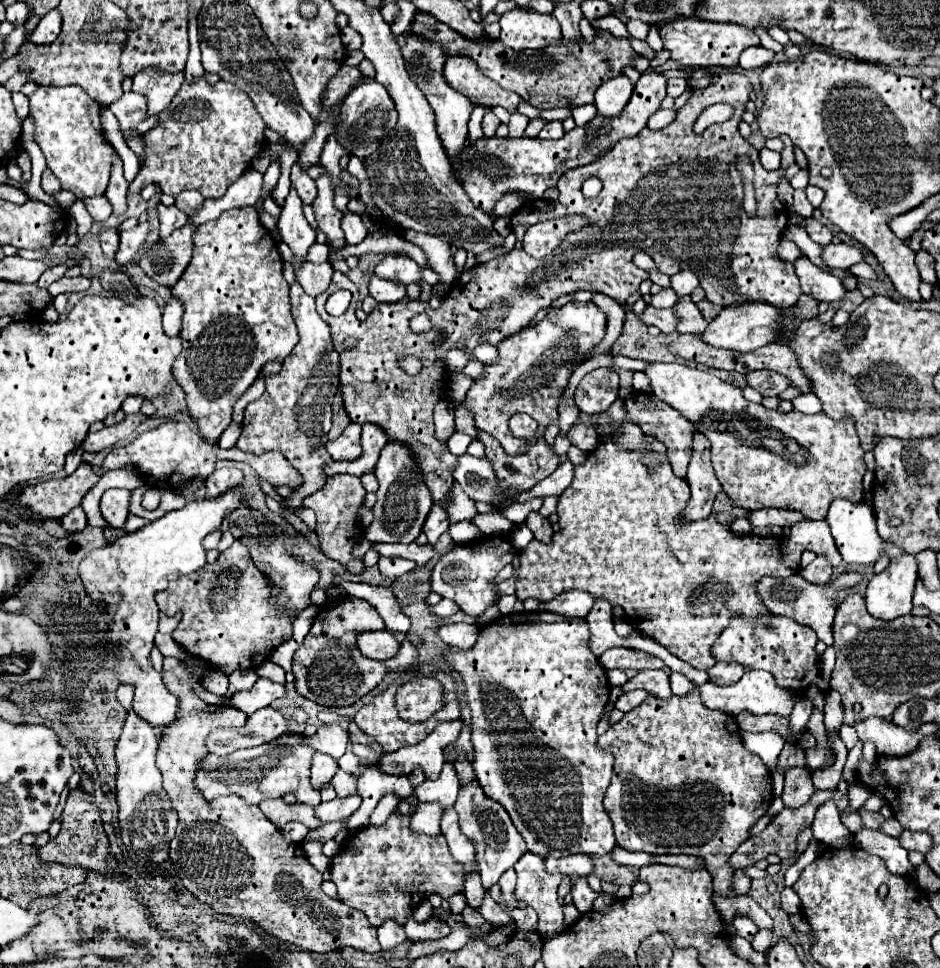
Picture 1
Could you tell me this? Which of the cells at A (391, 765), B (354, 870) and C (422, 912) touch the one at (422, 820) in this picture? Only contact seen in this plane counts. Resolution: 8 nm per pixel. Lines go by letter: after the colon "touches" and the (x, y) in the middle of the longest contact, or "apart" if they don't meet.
A: apart
B: touches (420, 832)
C: apart

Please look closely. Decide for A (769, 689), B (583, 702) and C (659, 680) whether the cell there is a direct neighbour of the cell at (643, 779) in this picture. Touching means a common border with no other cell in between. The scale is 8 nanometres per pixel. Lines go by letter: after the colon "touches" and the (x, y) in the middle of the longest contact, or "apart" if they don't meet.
A: touches (712, 708)
B: touches (607, 788)
C: touches (659, 697)

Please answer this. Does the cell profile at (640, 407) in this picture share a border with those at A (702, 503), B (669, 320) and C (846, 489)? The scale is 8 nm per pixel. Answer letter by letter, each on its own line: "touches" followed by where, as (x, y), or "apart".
A: touches (691, 455)
B: apart
C: touches (674, 409)

